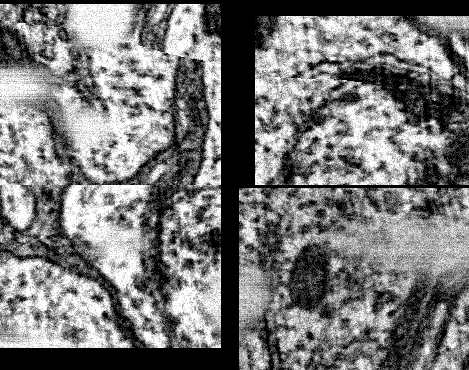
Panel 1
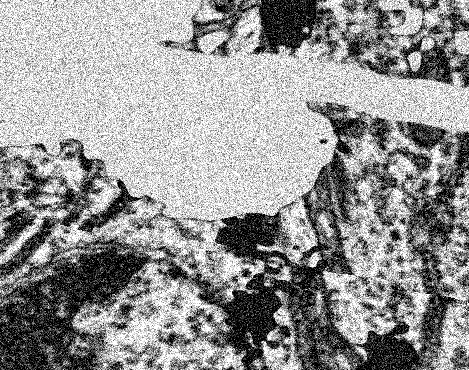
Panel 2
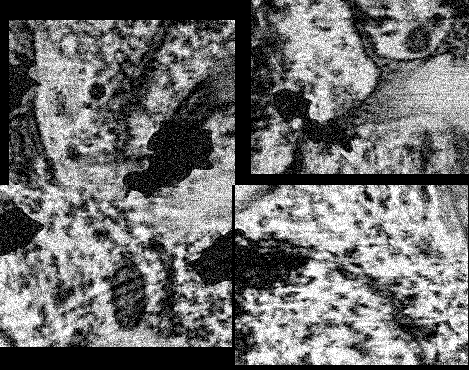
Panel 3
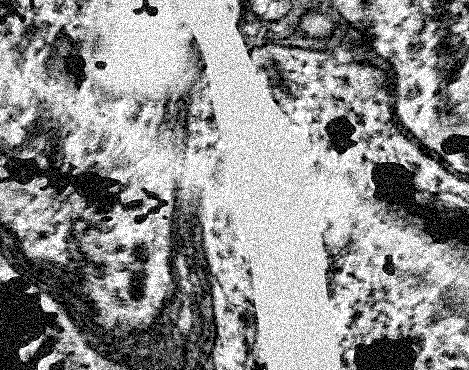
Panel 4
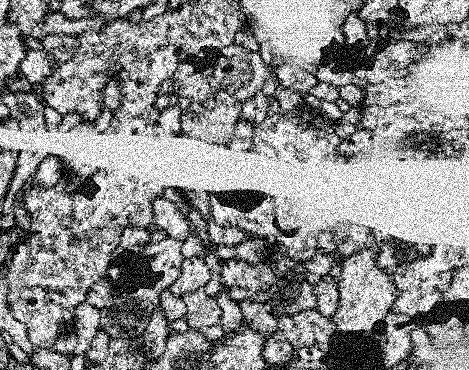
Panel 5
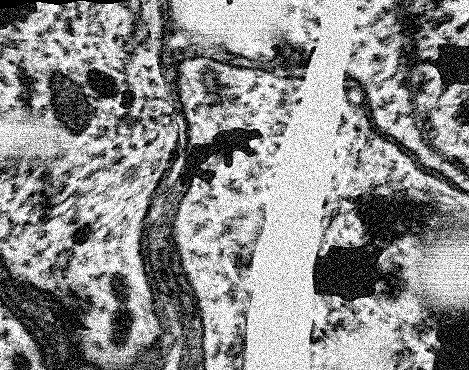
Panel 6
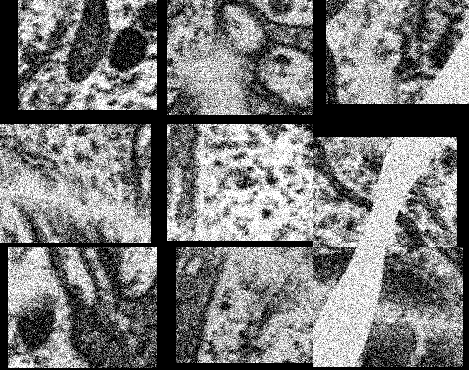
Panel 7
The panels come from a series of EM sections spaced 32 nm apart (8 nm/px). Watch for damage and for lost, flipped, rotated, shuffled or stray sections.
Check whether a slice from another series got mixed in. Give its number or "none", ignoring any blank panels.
5

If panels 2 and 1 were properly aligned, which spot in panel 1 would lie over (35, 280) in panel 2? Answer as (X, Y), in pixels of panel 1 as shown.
(447, 93)

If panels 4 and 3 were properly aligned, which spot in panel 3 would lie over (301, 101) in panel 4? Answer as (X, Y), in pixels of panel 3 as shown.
(402, 193)

